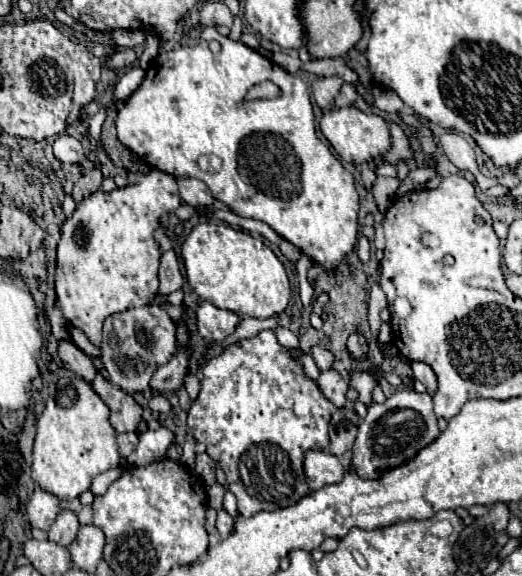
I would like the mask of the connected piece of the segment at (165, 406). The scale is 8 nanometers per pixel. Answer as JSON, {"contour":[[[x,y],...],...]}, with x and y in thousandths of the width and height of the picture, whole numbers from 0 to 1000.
{"contour":[[[295,684],[295,688],[287,691],[287,708],[291,708],[295,715],[310,715],[310,719],[318,719],[318,715],[330,712],[322,691],[314,691],[310,684]]]}

